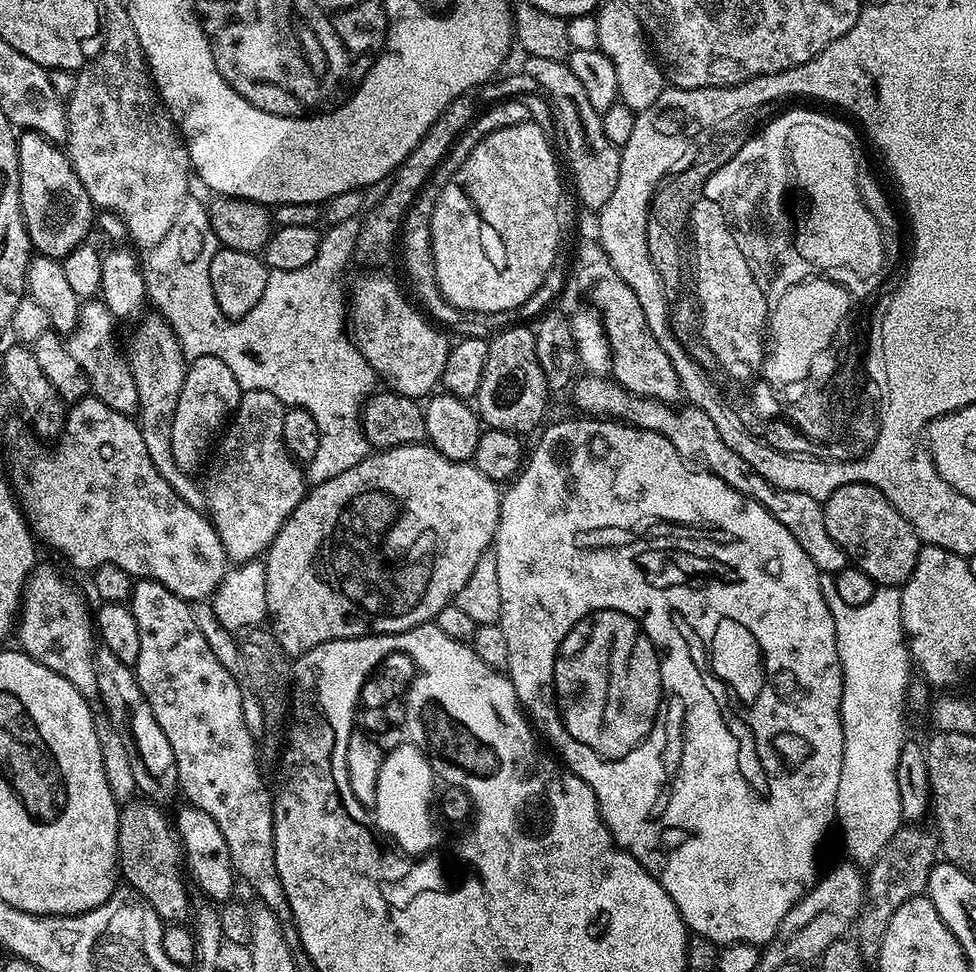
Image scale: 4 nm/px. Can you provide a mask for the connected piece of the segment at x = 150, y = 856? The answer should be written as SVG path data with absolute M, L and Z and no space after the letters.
M135 798L119 811L118 846L116 847L118 872L123 879L124 876L128 879L125 880L127 887L137 892L159 914L161 921L184 922L190 916L189 881L182 867L180 841L169 817L167 820L155 807L159 808L147 799Z

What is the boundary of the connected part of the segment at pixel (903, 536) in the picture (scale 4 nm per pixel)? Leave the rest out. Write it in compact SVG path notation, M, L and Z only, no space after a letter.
M869 484L838 486L823 505L826 531L855 567L865 572L877 586L904 584L915 568L922 542L903 511L894 507L882 490Z

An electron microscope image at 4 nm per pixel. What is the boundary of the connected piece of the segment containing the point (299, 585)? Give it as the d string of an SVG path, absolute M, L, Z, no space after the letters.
M427 443L385 448L368 455L362 462L358 462L358 466L342 470L338 478L330 478L326 482L309 487L300 505L289 514L287 522L272 539L272 545L268 548L266 559L263 561L267 619L270 621L270 631L279 642L280 649L291 658L306 654L314 646L331 640L352 640L355 636L408 632L420 624L435 621L438 610L455 601L459 591L473 574L474 568L478 566L478 560L482 558L484 552L493 547L496 527L500 521L502 495L501 489L496 488L499 488L497 481L486 478L486 474L482 474L482 470L478 470L475 463L446 458L437 448Z

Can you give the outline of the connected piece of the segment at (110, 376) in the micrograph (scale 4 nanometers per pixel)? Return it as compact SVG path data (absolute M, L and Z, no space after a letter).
M88 298L81 303L78 326L74 326L74 330L66 338L66 343L70 354L78 362L78 366L82 366L82 371L86 374L91 395L97 396L102 402L106 402L106 406L110 406L110 410L118 410L118 414L123 416L135 417L140 411L138 386L134 383L134 374L130 370L121 345L120 348L116 345L116 327L118 327L117 321L113 319L104 301L100 298Z

